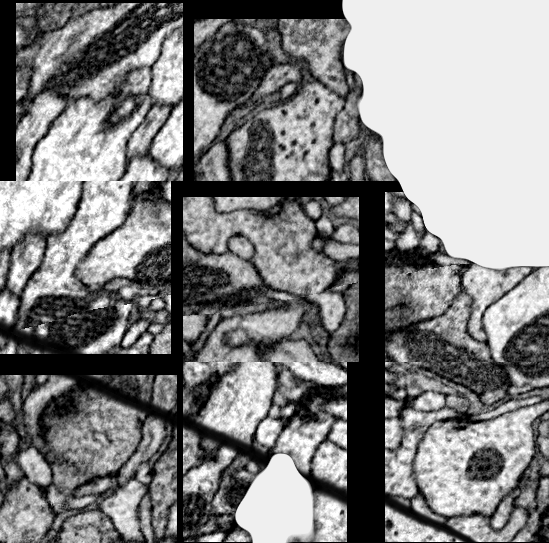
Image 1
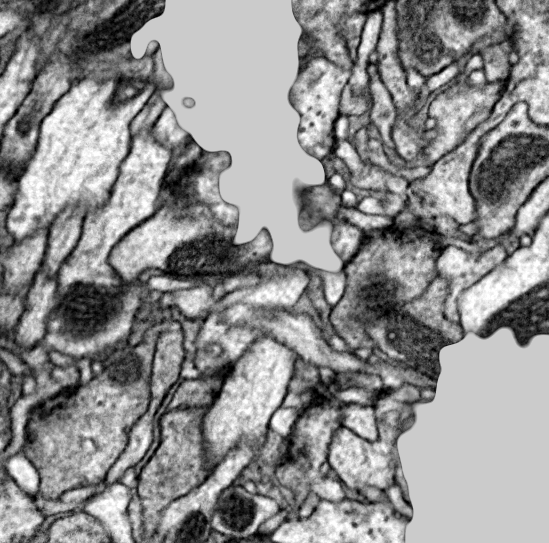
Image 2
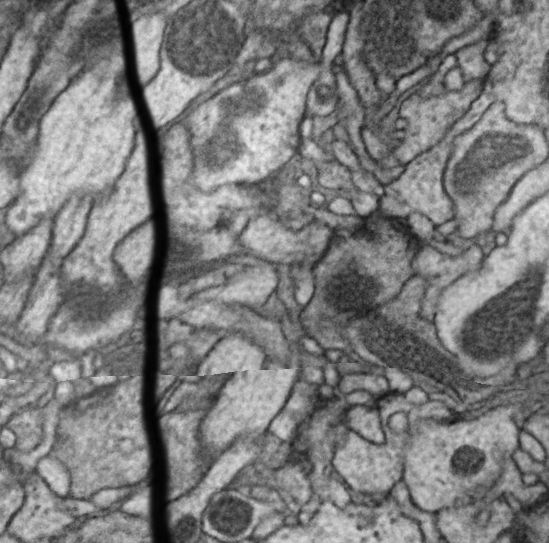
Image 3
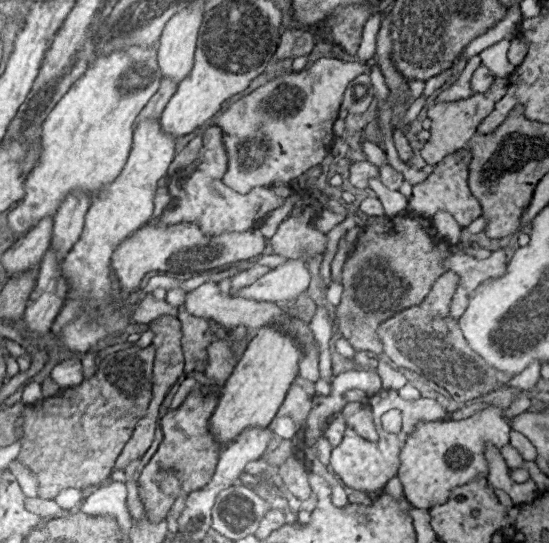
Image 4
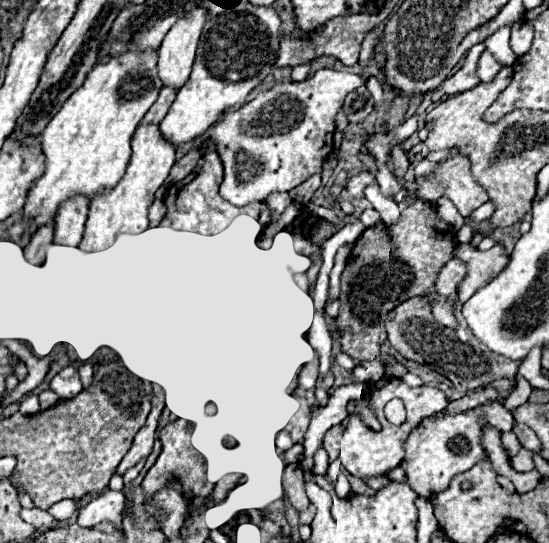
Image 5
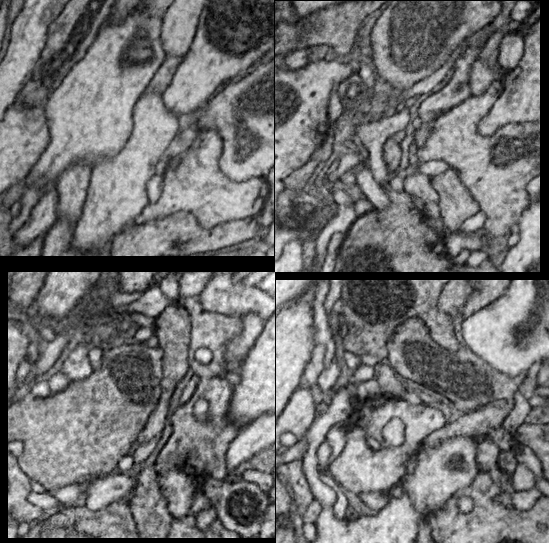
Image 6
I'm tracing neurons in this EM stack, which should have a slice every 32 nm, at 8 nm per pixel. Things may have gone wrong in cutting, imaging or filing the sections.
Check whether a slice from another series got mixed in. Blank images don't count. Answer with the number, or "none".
none

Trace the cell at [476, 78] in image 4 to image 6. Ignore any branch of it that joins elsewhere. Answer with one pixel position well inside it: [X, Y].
[481, 76]

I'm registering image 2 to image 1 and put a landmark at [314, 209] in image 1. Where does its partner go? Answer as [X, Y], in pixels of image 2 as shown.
[339, 181]

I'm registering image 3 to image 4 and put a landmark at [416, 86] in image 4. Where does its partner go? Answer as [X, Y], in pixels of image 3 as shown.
[386, 86]

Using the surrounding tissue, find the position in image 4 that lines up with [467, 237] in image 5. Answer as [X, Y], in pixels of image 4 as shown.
[465, 248]

